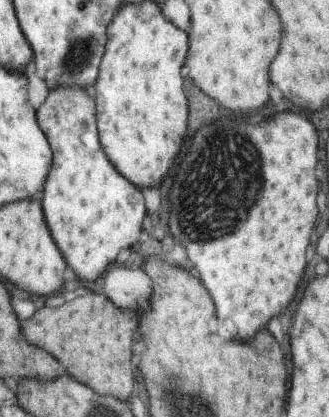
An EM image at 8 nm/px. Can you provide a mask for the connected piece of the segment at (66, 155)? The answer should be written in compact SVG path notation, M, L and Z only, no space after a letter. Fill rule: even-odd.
M50 89L40 106L39 126L53 150L47 194L41 194L42 206L47 206L47 222L51 222L55 242L59 242L59 250L67 254L67 266L71 266L75 276L95 282L121 250L139 242L145 198L103 154L95 124L95 102L85 90Z

